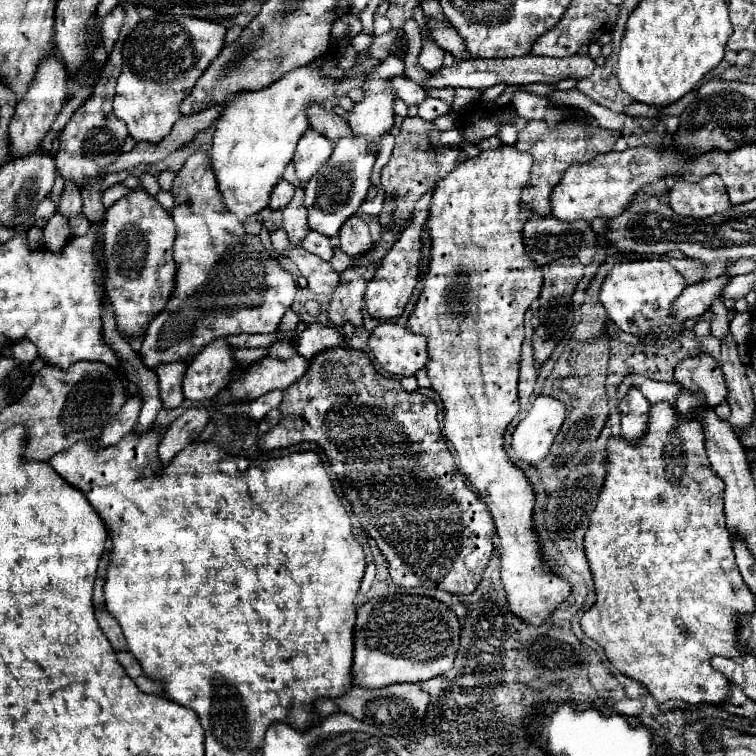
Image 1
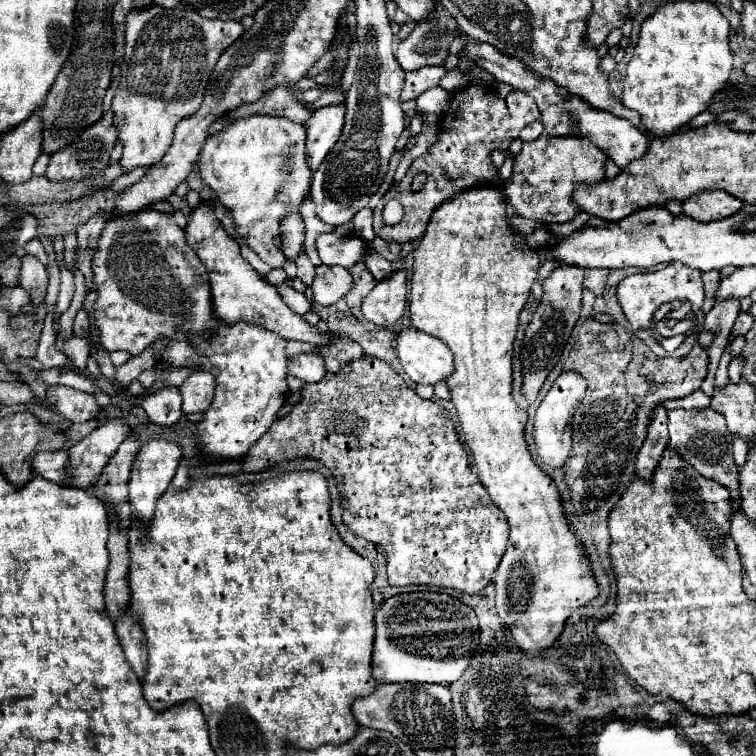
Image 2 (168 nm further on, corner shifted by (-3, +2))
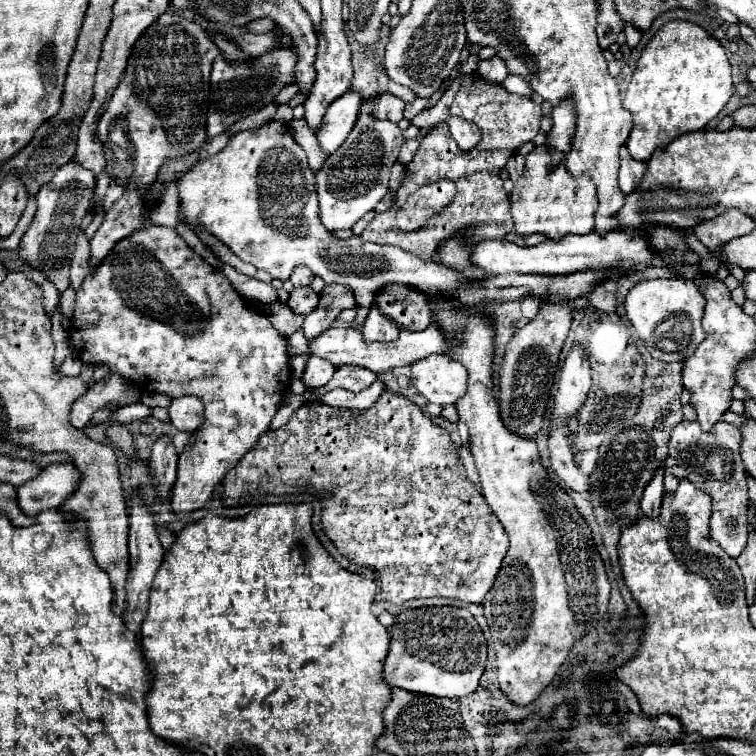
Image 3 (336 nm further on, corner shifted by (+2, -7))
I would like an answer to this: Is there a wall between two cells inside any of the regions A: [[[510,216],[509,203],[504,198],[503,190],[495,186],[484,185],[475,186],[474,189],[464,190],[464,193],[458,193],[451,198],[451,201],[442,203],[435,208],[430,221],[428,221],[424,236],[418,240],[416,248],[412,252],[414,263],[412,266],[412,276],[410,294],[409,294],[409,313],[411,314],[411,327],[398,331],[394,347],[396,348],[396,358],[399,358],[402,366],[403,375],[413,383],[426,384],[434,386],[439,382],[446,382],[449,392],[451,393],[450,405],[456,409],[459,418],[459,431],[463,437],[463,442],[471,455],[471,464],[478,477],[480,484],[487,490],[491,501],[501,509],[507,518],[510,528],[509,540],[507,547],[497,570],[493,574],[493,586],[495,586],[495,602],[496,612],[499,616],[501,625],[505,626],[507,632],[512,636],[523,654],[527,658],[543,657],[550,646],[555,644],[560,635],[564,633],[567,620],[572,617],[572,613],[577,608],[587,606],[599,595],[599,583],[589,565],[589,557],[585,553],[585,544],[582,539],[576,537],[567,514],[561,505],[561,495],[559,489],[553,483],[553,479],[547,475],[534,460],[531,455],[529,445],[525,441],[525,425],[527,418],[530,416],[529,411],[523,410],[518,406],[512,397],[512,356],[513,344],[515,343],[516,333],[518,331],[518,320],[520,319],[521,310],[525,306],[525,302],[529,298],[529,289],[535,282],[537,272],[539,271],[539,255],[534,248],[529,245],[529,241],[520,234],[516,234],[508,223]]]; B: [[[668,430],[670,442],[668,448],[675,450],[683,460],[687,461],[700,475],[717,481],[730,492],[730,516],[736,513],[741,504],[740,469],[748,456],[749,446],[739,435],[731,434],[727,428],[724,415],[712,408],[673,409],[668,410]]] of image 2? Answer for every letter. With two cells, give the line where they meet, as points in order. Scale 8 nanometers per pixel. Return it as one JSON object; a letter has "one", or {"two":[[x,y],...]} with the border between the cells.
{"A":{"two":[[411,327],[438,338],[450,350],[453,370],[447,377],[446,382]]},"B":{"two":[[734,435],[731,443],[732,458],[739,469]]}}

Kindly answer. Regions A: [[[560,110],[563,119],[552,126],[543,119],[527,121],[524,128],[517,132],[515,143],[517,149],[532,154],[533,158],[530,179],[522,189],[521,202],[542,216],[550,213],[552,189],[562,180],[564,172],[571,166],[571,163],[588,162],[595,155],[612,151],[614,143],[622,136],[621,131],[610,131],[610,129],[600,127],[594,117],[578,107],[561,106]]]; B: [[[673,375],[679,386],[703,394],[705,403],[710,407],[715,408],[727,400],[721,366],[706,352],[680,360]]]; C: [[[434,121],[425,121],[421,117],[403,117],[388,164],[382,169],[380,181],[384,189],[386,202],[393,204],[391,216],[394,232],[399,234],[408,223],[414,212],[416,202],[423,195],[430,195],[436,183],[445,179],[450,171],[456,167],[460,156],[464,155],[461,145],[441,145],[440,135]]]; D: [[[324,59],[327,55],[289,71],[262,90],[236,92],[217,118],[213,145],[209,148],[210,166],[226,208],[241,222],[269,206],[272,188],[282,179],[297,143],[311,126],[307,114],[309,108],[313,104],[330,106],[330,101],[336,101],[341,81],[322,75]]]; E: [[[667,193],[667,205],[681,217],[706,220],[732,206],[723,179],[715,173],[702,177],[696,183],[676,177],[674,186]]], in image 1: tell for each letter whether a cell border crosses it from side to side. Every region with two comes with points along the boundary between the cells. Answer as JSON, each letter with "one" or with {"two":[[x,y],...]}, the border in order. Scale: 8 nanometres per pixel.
{"A":"one","B":"one","C":"one","D":"one","E":"one"}

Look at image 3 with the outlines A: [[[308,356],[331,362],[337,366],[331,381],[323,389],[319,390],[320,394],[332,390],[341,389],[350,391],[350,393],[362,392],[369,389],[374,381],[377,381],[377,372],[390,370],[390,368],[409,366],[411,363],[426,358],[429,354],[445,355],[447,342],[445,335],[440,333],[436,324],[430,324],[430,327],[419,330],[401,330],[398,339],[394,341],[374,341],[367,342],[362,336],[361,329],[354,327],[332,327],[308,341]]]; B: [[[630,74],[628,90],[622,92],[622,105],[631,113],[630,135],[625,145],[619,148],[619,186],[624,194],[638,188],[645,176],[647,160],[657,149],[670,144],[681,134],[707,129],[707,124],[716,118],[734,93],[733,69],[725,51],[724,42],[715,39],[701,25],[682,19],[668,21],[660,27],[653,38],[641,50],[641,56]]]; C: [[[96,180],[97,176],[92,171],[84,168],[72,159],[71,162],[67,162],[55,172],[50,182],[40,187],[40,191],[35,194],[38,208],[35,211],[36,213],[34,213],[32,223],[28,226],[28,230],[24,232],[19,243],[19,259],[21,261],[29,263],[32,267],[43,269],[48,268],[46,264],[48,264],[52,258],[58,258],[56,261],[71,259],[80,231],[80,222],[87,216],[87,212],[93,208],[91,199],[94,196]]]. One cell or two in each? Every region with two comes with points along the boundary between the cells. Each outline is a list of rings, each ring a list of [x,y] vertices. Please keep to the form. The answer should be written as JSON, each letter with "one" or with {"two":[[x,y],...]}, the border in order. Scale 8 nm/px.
{"A":{"two":[[337,367],[342,364],[360,365],[376,373]]},"B":{"two":[[625,144],[627,151],[635,159],[646,161]]},"C":"one"}

